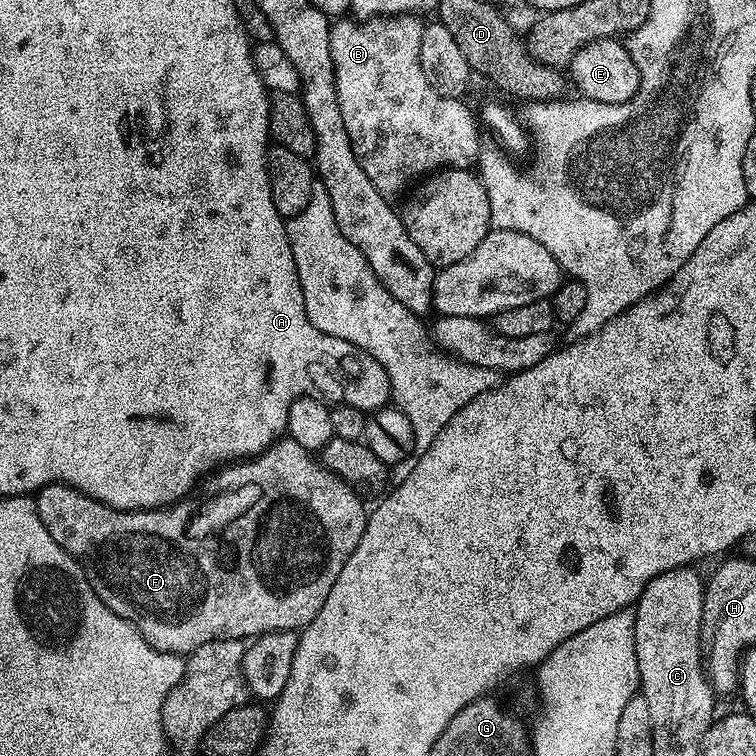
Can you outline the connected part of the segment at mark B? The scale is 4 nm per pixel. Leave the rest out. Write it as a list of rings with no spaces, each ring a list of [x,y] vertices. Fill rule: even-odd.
[[[416,14],[402,16],[382,16],[363,22],[357,22],[352,18],[340,18],[330,28],[330,58],[334,62],[334,82],[338,90],[338,110],[342,110],[342,123],[346,125],[346,134],[350,134],[350,146],[354,150],[354,158],[358,158],[358,166],[366,170],[366,178],[374,182],[374,186],[386,198],[393,198],[403,190],[407,184],[415,185],[421,178],[429,174],[435,174],[446,168],[471,169],[479,161],[482,141],[480,141],[481,125],[478,118],[464,105],[463,99],[455,100],[446,98],[426,82],[426,74],[422,74],[422,66],[418,62],[418,46],[422,46],[422,30],[425,21]]]

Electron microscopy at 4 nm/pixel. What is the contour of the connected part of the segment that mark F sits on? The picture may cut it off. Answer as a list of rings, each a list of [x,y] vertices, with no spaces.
[[[287,438],[277,440],[267,450],[251,459],[221,467],[215,474],[209,475],[203,484],[199,489],[200,496],[193,495],[187,502],[177,502],[169,504],[167,508],[149,508],[139,512],[120,512],[117,508],[90,499],[68,484],[47,484],[35,493],[34,499],[38,518],[42,518],[42,526],[50,530],[50,538],[54,538],[54,542],[58,542],[62,550],[69,552],[83,566],[84,576],[90,582],[94,594],[98,594],[98,598],[102,598],[102,602],[110,606],[114,614],[118,614],[123,620],[131,620],[142,634],[142,638],[146,638],[149,646],[159,652],[190,654],[198,650],[198,646],[206,646],[206,642],[247,641],[249,638],[264,636],[267,632],[296,632],[304,628],[314,618],[314,614],[322,610],[322,602],[326,602],[326,594],[330,594],[330,586],[338,582],[338,574],[342,574],[342,566],[346,566],[350,554],[354,554],[366,530],[368,512],[360,501],[363,500],[361,493],[354,491],[335,472],[324,467],[313,453],[307,452],[305,448],[298,446],[298,442]]]

